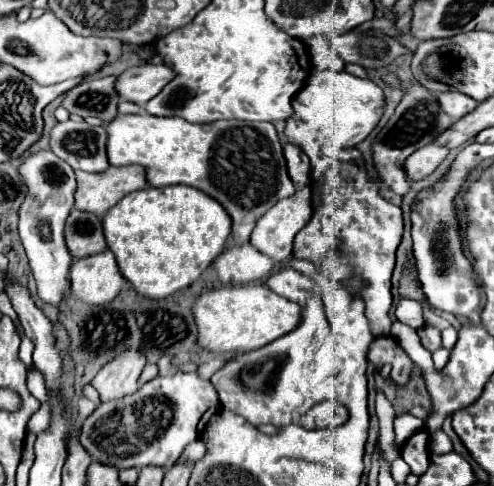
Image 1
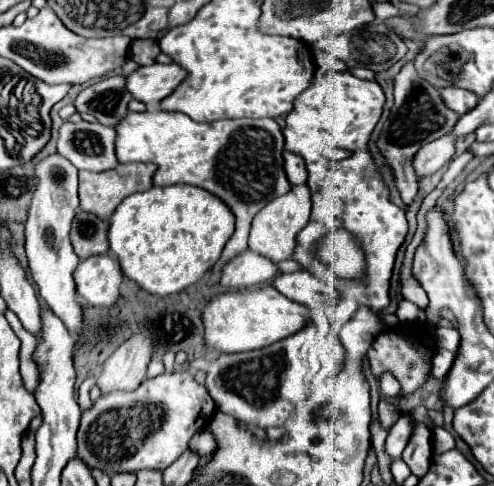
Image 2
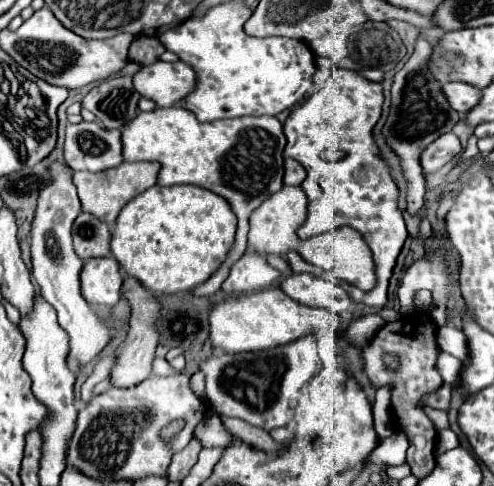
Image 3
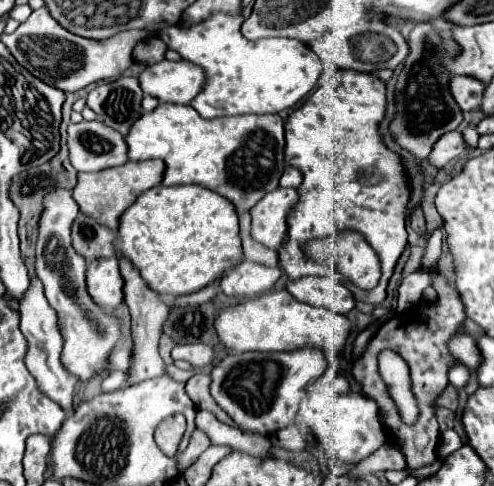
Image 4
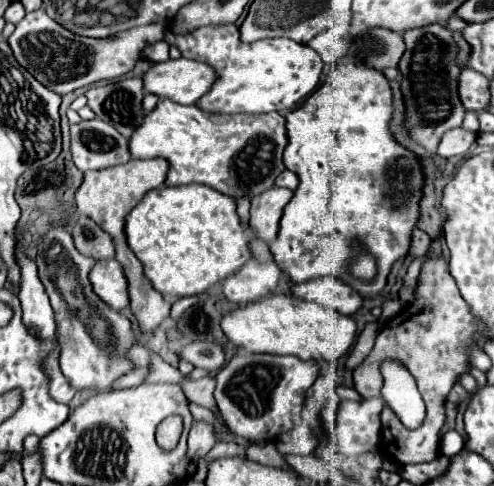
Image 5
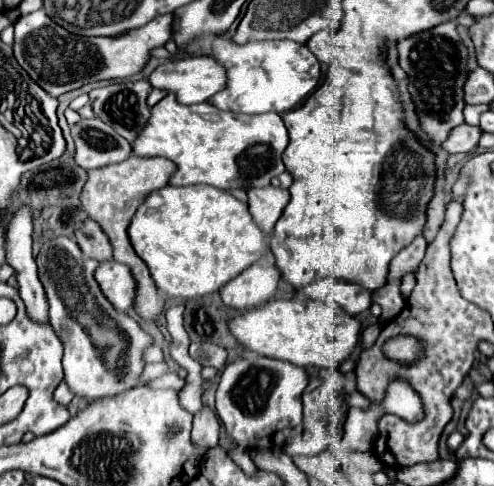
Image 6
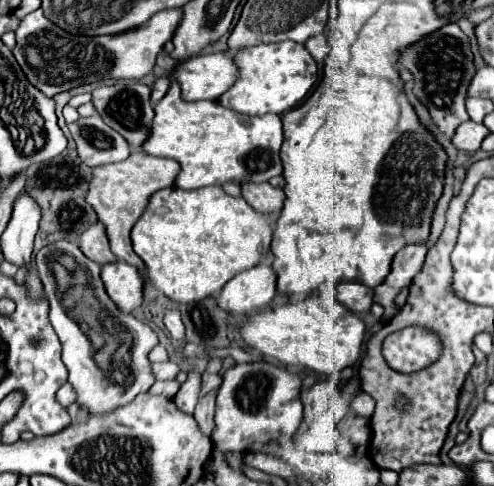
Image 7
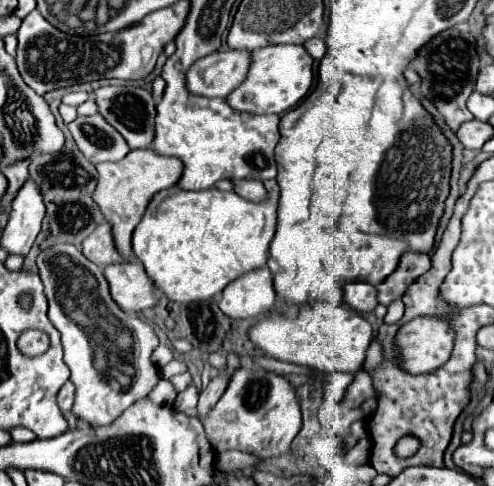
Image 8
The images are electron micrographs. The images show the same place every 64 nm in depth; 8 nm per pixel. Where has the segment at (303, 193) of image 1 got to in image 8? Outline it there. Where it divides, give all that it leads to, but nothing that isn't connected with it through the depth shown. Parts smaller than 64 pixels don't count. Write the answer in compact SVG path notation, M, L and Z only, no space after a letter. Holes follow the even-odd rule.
M230 180L230 182L234 186L236 194L240 194L242 198L248 198L252 202L264 200L264 196L266 196L262 182L256 182L256 180Z

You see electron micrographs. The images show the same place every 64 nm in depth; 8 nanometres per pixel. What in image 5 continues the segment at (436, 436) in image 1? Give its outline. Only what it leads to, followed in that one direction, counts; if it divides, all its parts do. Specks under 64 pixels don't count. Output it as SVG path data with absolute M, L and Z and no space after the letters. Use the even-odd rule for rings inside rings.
M450 430L450 432L444 434L444 438L442 438L442 454L444 454L444 456L452 458L452 456L458 454L462 448L464 448L464 440L462 440L462 436L460 436L456 430Z

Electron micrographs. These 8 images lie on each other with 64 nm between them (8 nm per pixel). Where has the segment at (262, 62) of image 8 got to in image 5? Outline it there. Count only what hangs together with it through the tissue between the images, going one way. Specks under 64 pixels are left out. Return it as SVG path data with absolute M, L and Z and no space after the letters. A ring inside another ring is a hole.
M234 24L220 28L198 28L188 36L172 36L172 32L168 30L166 42L176 44L184 58L204 60L206 64L212 64L216 72L220 72L216 88L212 88L212 92L208 92L208 96L198 102L202 110L220 114L264 114L274 110L292 110L318 86L322 72L322 58L310 46L298 44L288 38L244 44L236 34Z

